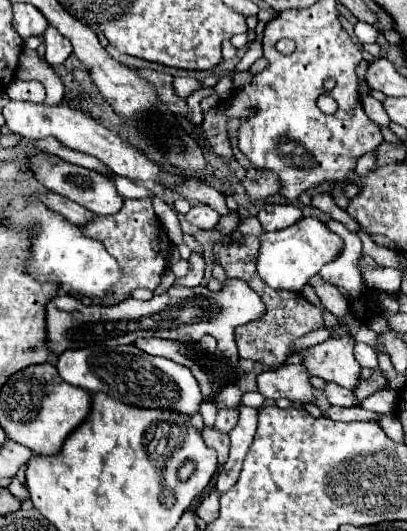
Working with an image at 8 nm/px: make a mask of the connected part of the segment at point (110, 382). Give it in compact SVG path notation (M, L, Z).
M136 346L120 348L82 348L82 350L64 350L56 362L58 374L88 392L104 392L112 398L122 400L124 404L136 404L142 408L168 408L182 414L196 414L202 404L200 386L194 374L168 358L150 356Z

